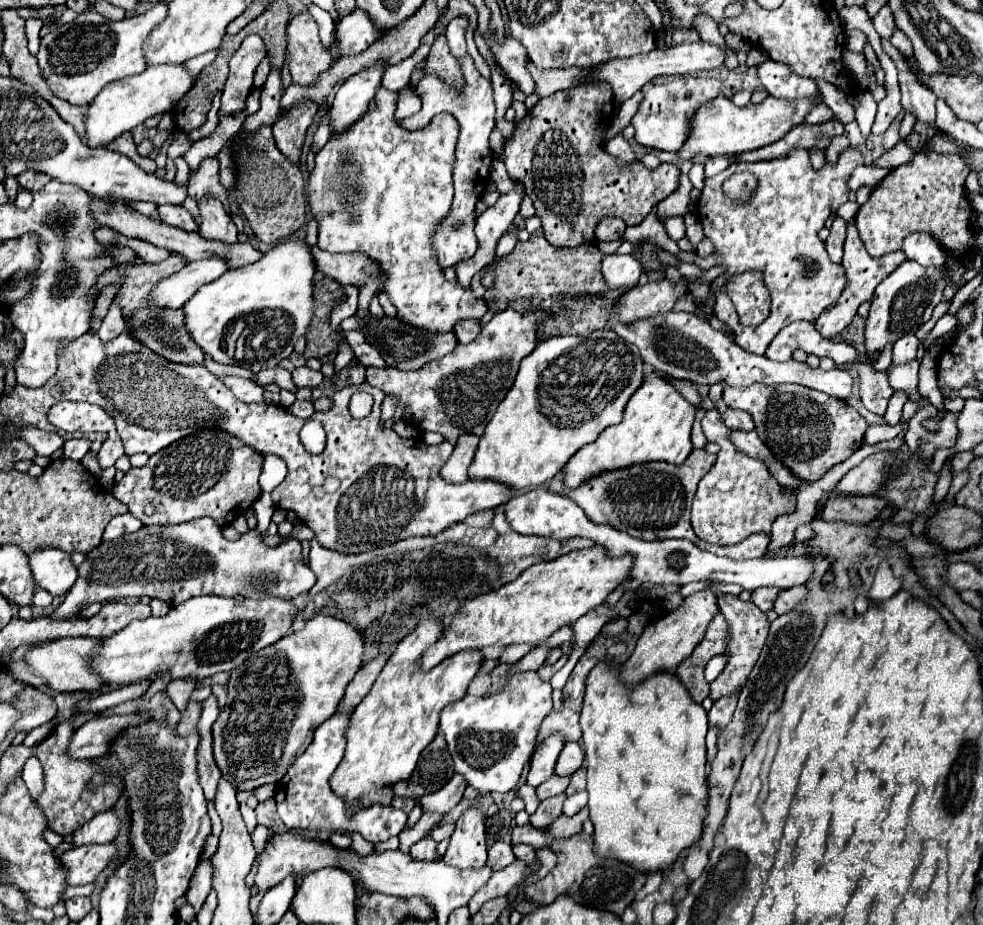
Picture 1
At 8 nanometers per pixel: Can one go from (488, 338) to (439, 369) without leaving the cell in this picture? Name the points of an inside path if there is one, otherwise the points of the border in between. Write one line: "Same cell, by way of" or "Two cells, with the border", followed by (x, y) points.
Same cell, by way of (466, 361)

